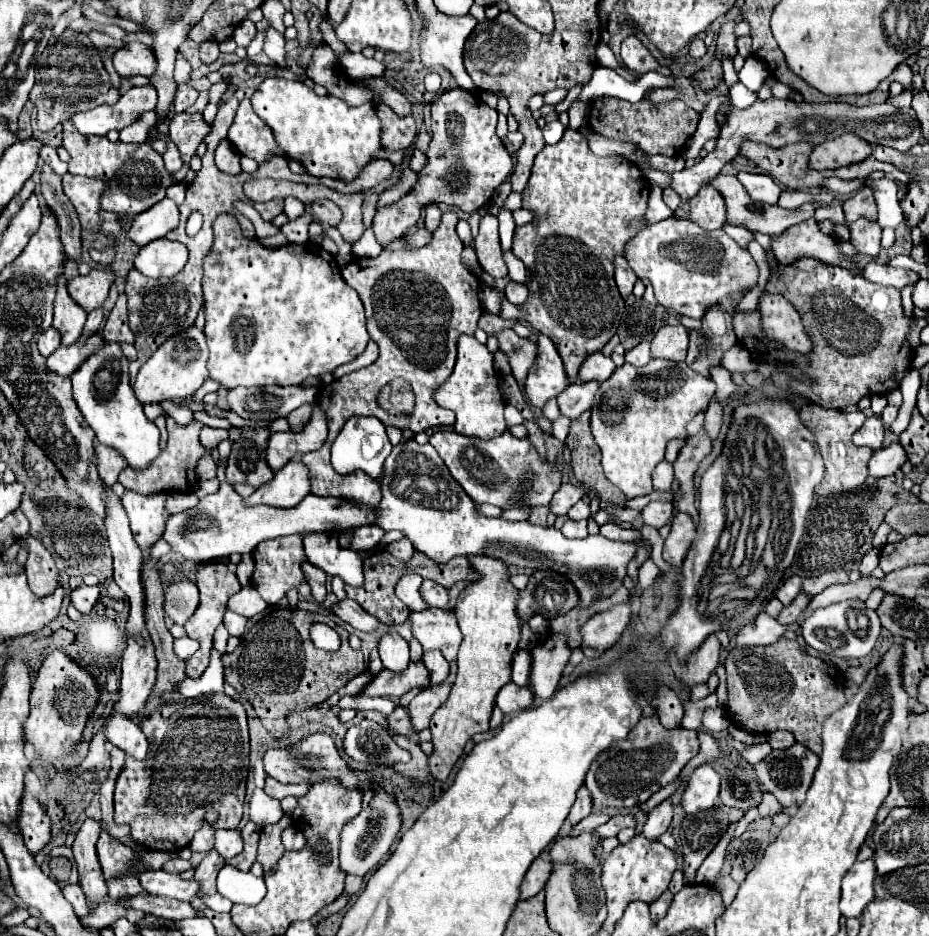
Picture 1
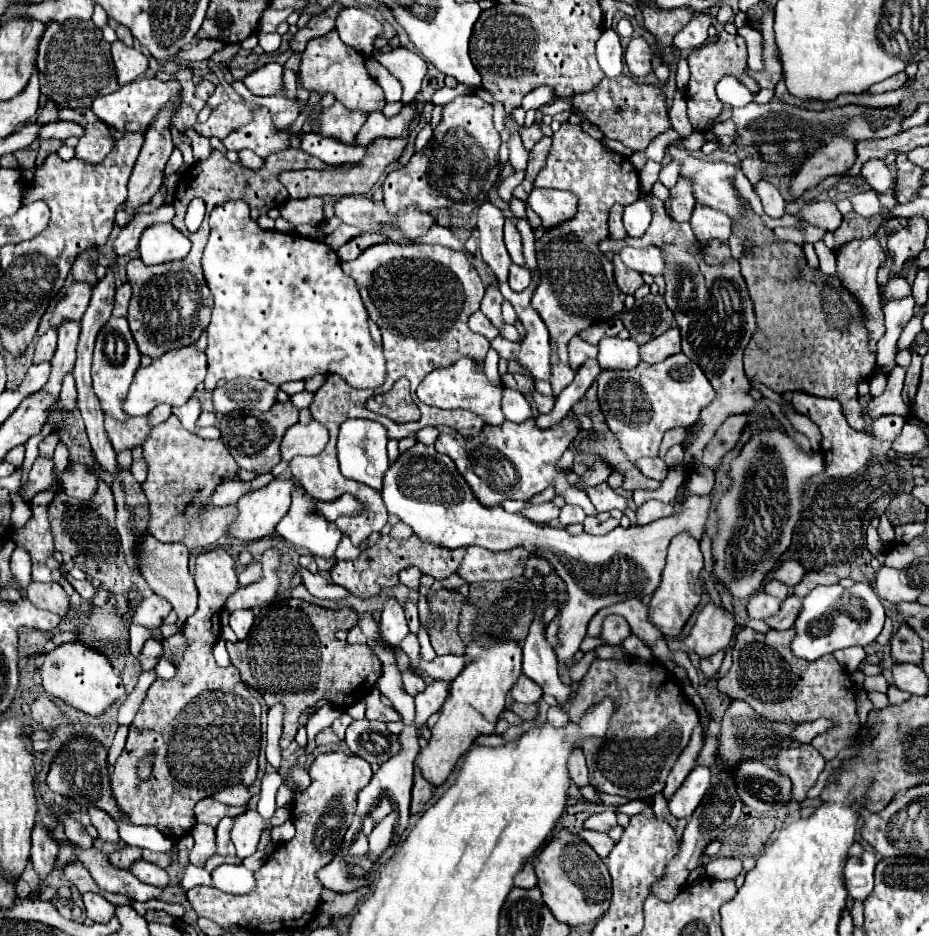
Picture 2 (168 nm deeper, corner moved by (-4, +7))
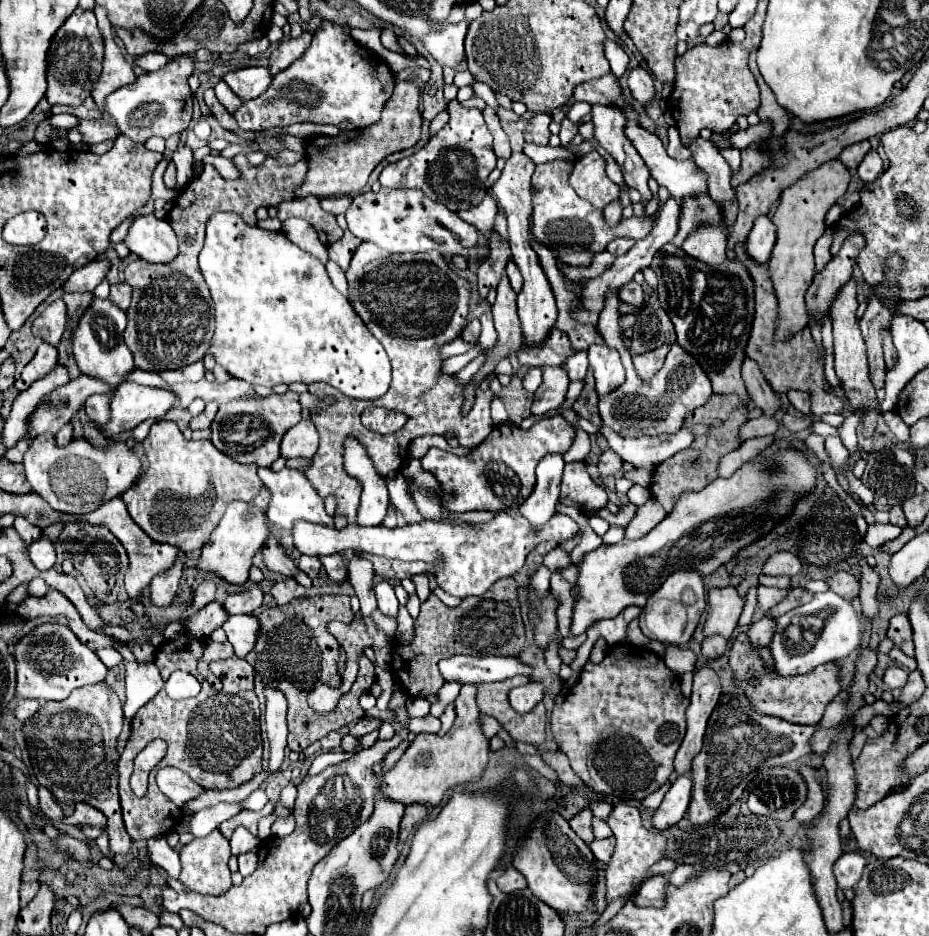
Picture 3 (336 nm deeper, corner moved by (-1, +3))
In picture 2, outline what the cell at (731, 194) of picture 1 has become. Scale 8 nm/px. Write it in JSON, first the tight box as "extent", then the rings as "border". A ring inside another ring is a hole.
{"extent":[666,144,744,220],"border":[[[672,144],[666,148],[666,152],[672,160],[676,160],[682,166],[680,176],[692,182],[694,198],[698,204],[726,212],[732,220],[744,216],[740,200],[734,196],[734,186],[730,182],[736,174],[736,166],[726,162],[708,162],[694,158],[688,150],[676,148]]]}

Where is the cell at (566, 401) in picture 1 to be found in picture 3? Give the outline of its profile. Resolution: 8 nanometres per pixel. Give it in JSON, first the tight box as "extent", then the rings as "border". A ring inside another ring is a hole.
{"extent":[565,352,587,380],"border":[[[577,352],[575,356],[571,356],[571,362],[567,362],[565,366],[567,374],[571,380],[585,380],[587,374],[587,354],[585,352]]]}

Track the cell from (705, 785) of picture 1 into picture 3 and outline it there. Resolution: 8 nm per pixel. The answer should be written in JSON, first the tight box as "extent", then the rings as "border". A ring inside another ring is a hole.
{"extent":[653,778,693,830],"border":[[[677,778],[671,788],[667,790],[661,806],[655,810],[655,816],[653,816],[653,826],[657,830],[665,830],[673,824],[677,824],[683,814],[687,812],[689,808],[689,802],[691,802],[691,792],[693,792],[693,782],[691,778]]]}

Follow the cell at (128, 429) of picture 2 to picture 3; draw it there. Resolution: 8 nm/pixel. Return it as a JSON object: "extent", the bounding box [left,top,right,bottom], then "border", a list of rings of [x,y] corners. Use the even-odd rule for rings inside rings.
{"extent":[85,394,111,426],"border":[[[93,394],[91,398],[87,398],[85,402],[85,412],[87,416],[99,424],[99,426],[105,426],[111,418],[111,408],[109,408],[109,396],[107,394]]]}

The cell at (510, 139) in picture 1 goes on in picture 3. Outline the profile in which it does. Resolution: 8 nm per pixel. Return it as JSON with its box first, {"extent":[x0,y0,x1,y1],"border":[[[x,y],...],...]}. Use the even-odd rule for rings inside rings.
{"extent":[525,114,551,144],"border":[[[535,114],[529,118],[529,124],[525,128],[525,140],[527,142],[533,142],[533,144],[547,144],[549,140],[549,122],[551,122],[551,116],[549,114]]]}

